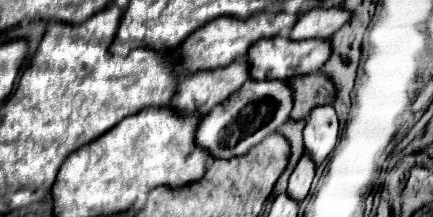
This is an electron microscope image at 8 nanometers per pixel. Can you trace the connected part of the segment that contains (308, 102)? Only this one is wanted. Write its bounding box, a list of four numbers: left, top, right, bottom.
[287,72,333,120]

